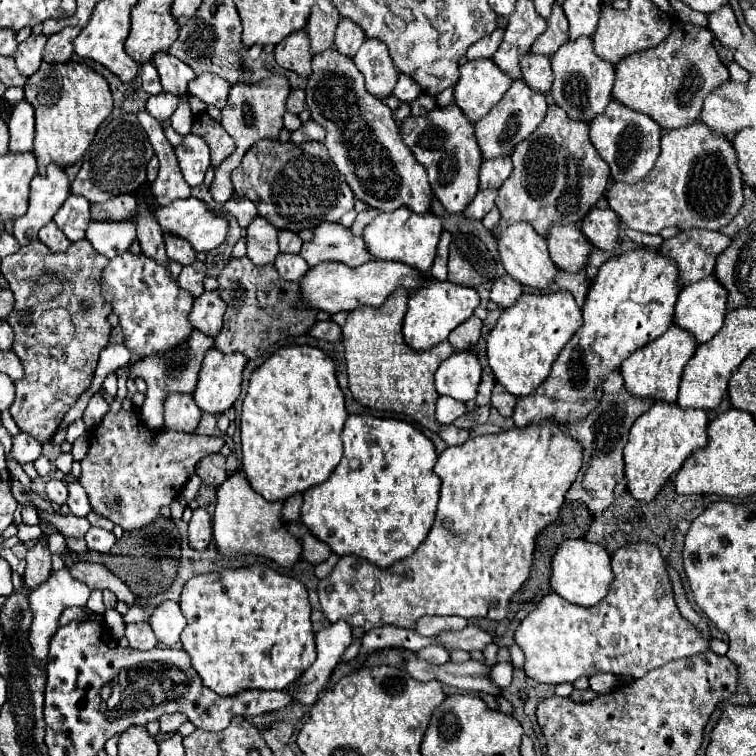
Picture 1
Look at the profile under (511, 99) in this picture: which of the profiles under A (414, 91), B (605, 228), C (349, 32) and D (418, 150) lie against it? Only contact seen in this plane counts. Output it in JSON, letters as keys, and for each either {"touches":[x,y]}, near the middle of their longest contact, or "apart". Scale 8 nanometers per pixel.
{"A":"apart","B":"apart","C":"apart","D":{"touches":[477,143]}}

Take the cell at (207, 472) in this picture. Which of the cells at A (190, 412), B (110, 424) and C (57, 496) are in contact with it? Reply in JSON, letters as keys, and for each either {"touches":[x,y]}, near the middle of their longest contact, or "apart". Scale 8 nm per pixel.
{"A":"apart","B":{"touches":[202,458]},"C":"apart"}

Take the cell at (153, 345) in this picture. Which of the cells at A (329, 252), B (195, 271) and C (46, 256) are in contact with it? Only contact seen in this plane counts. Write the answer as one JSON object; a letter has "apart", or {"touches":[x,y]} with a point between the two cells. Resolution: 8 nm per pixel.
{"A":"apart","B":{"touches":[183,289]},"C":{"touches":[101,288]}}

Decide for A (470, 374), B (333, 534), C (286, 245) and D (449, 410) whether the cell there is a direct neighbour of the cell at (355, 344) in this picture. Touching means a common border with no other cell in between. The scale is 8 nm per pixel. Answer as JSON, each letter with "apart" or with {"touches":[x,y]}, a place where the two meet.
{"A":{"touches":[435,374]},"B":{"touches":[416,425]},"C":"apart","D":{"touches":[435,411]}}

